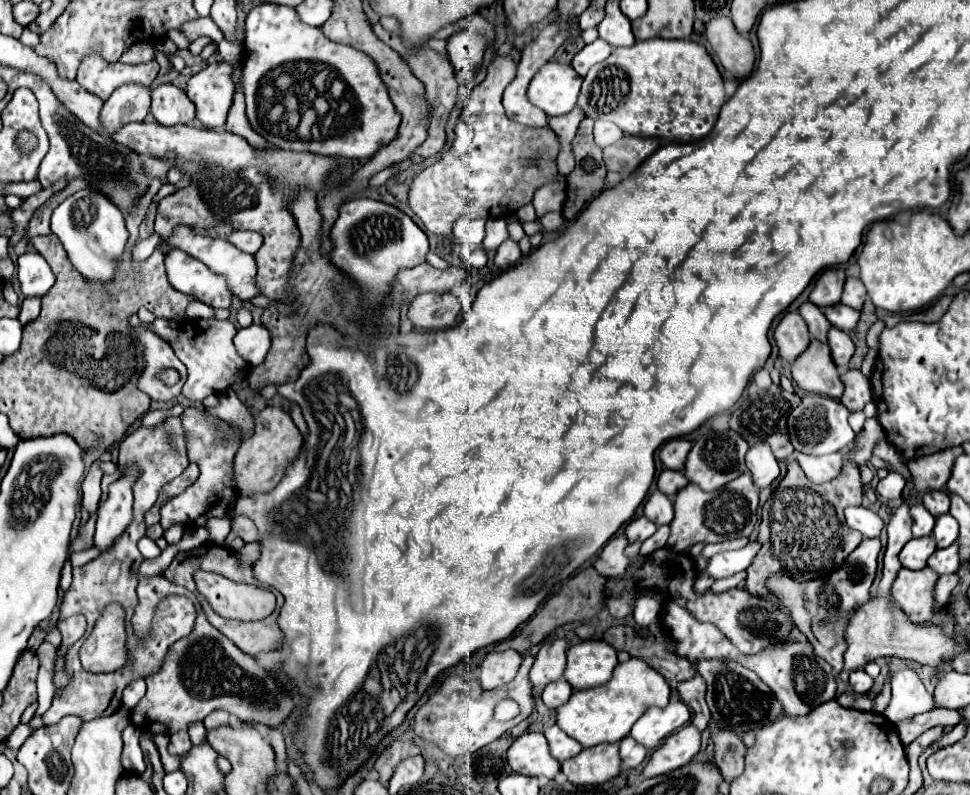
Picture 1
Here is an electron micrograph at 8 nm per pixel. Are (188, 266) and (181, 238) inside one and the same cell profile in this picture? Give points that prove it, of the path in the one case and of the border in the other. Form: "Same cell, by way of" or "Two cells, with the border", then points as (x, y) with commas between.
Two cells, with the border (168, 247), (185, 251), (189, 256), (196, 257), (197, 260), (205, 263), (213, 272), (224, 276), (236, 301)

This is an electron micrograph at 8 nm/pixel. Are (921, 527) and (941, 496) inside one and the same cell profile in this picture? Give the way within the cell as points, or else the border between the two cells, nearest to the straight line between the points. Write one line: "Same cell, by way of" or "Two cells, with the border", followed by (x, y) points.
Two cells, with the border (922, 503), (924, 504), (924, 507), (928, 509), (928, 511), (936, 518)

